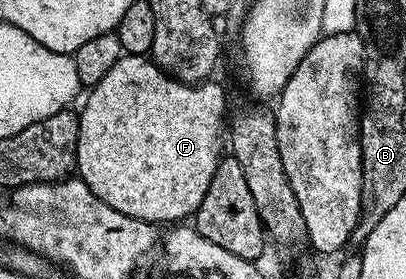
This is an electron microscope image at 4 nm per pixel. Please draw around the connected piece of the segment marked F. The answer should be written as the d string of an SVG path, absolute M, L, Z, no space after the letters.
M143 55L120 56L120 60L95 87L87 92L88 100L84 108L79 108L80 124L78 125L78 145L76 146L75 174L96 194L99 199L106 201L110 209L118 209L118 213L126 213L126 217L141 219L147 223L157 225L176 225L187 217L195 216L196 210L202 205L202 197L206 197L206 189L210 189L210 177L214 177L214 169L219 165L222 152L220 152L220 134L226 131L226 115L224 119L224 91L213 81L203 83L183 83L173 79L171 75L161 71L151 58Z

